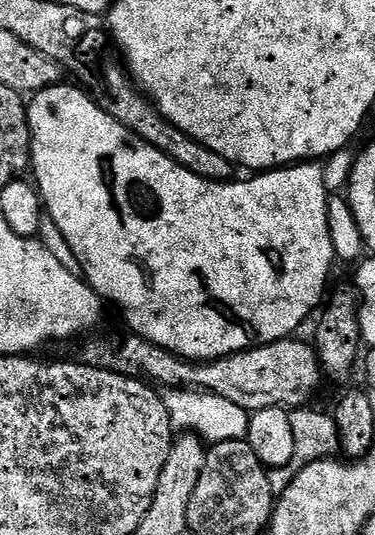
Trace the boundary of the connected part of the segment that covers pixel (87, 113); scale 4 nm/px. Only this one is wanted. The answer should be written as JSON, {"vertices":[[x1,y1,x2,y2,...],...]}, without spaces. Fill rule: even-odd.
{"vertices":[[58,84,39,90,32,95,28,103,29,127,33,137,31,178,41,196,44,211,59,227,59,231,63,232,64,239,82,266,85,281,100,296,102,303,109,305,110,302,125,317,132,333,194,363,226,358,228,354,239,354,243,350,266,346,268,342,281,342,284,338,296,335,296,330,308,320,309,313,322,305,327,294,325,285,329,282,329,269,332,268,333,262,335,263,331,232,328,231,328,202,331,190,325,187,322,163,317,160,301,160,276,170,245,176,249,177,245,179,242,177,231,182,212,182,203,176,195,176,195,172,187,172,187,168,175,164,175,160,159,152,159,148,147,144,142,138,123,128,123,124,107,116,107,112,103,112,103,108,99,108,97,101,89,97,84,89,76,85,65,85]]}

